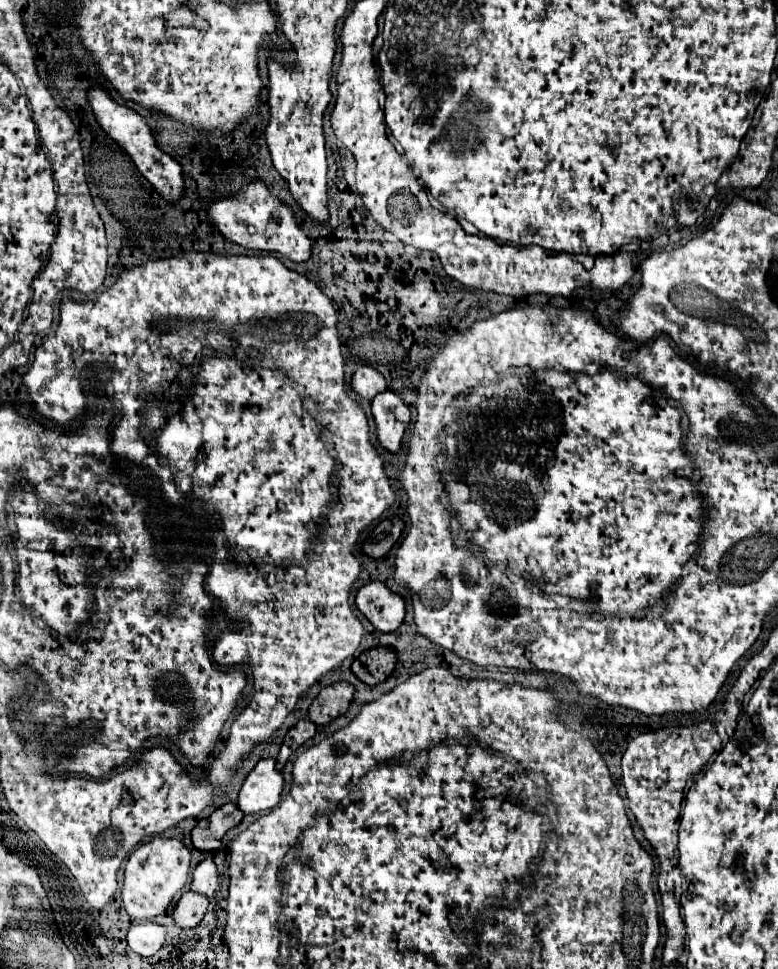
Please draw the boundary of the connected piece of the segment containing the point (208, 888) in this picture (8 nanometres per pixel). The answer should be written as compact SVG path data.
M207 857L193 871L191 891L199 893L199 895L205 895L207 899L213 899L213 895L215 895L217 889L219 889L219 883L217 883L217 867L215 867L213 859Z

